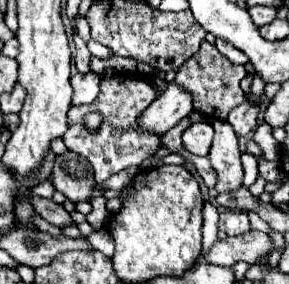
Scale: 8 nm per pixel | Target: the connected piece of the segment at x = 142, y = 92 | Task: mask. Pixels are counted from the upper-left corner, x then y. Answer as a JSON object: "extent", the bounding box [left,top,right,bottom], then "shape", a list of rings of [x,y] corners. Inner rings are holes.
{"extent":[62,73,160,183],"shape":[[[118,73],[114,79],[100,83],[100,95],[94,103],[70,109],[68,131],[62,135],[62,141],[70,151],[86,157],[94,167],[96,181],[104,183],[108,177],[112,177],[122,169],[142,165],[160,147],[160,137],[146,137],[146,133],[138,133],[138,123],[136,123],[138,113],[142,113],[142,109],[146,109],[146,105],[150,105],[150,101],[154,99],[156,91],[150,79],[146,81],[138,73],[134,75]],[[90,111],[102,115],[102,125],[96,131],[84,127],[84,117]]]}

